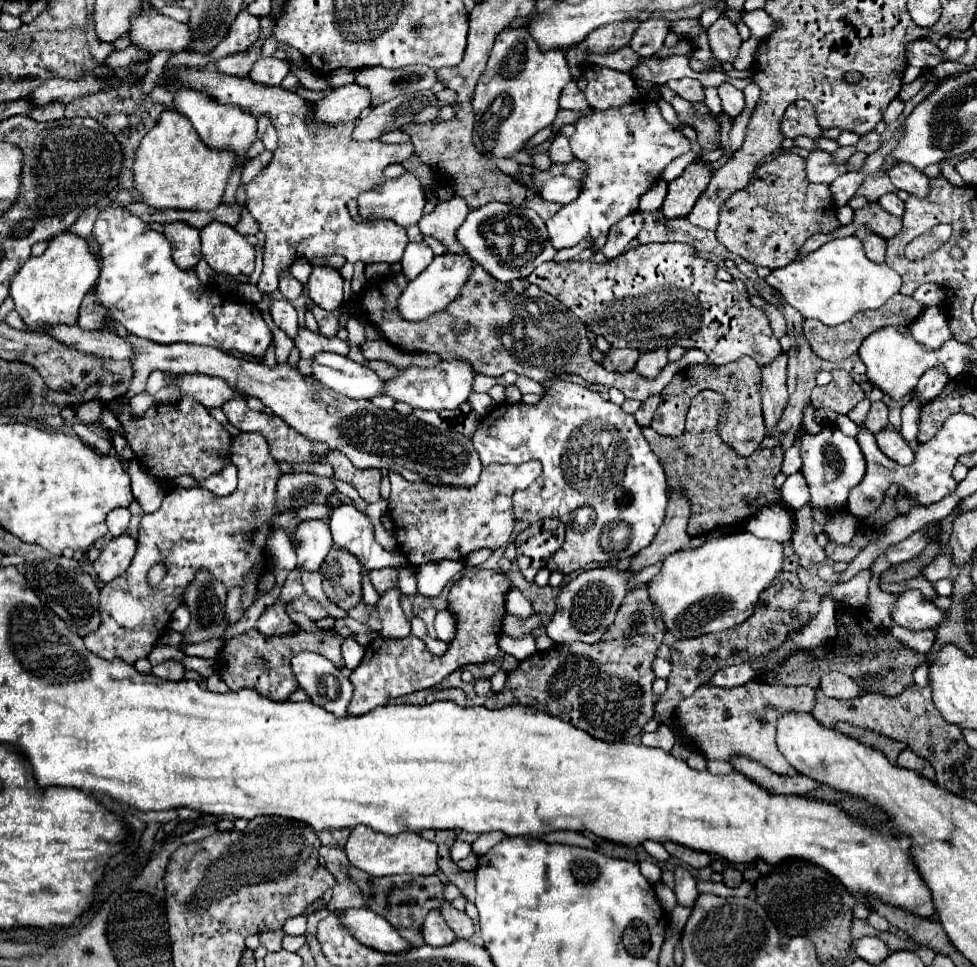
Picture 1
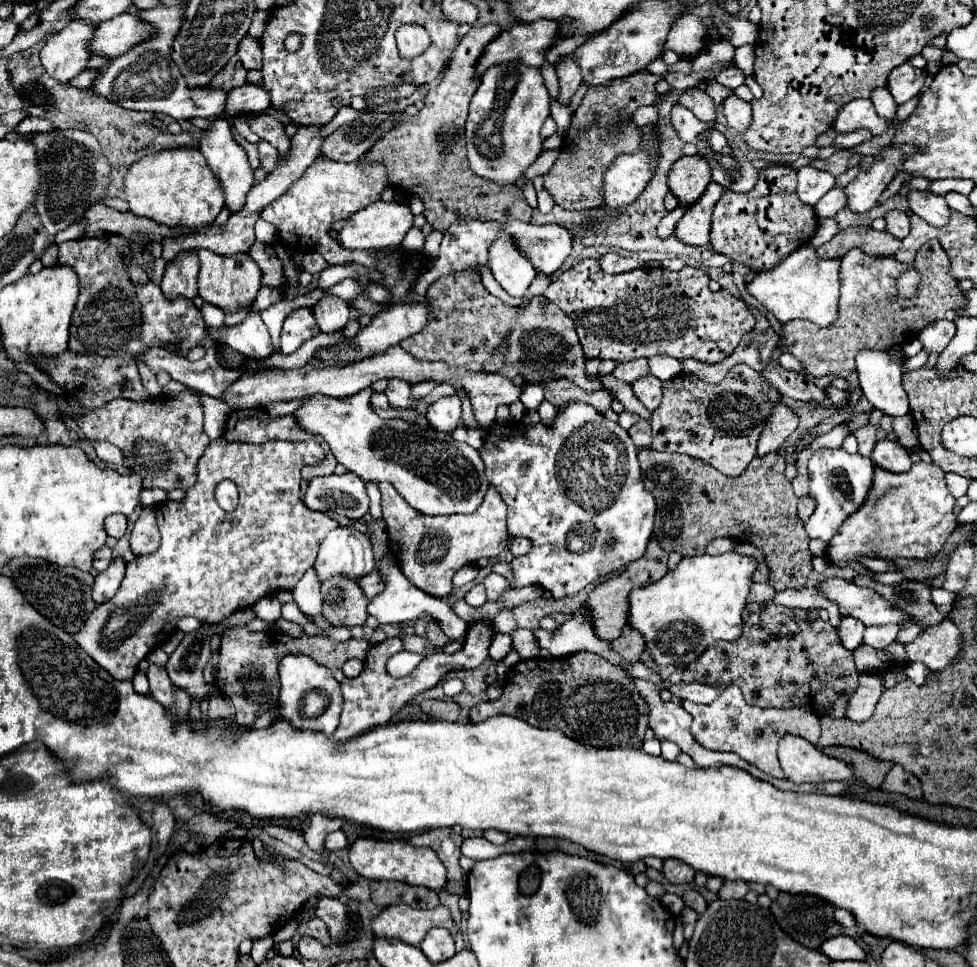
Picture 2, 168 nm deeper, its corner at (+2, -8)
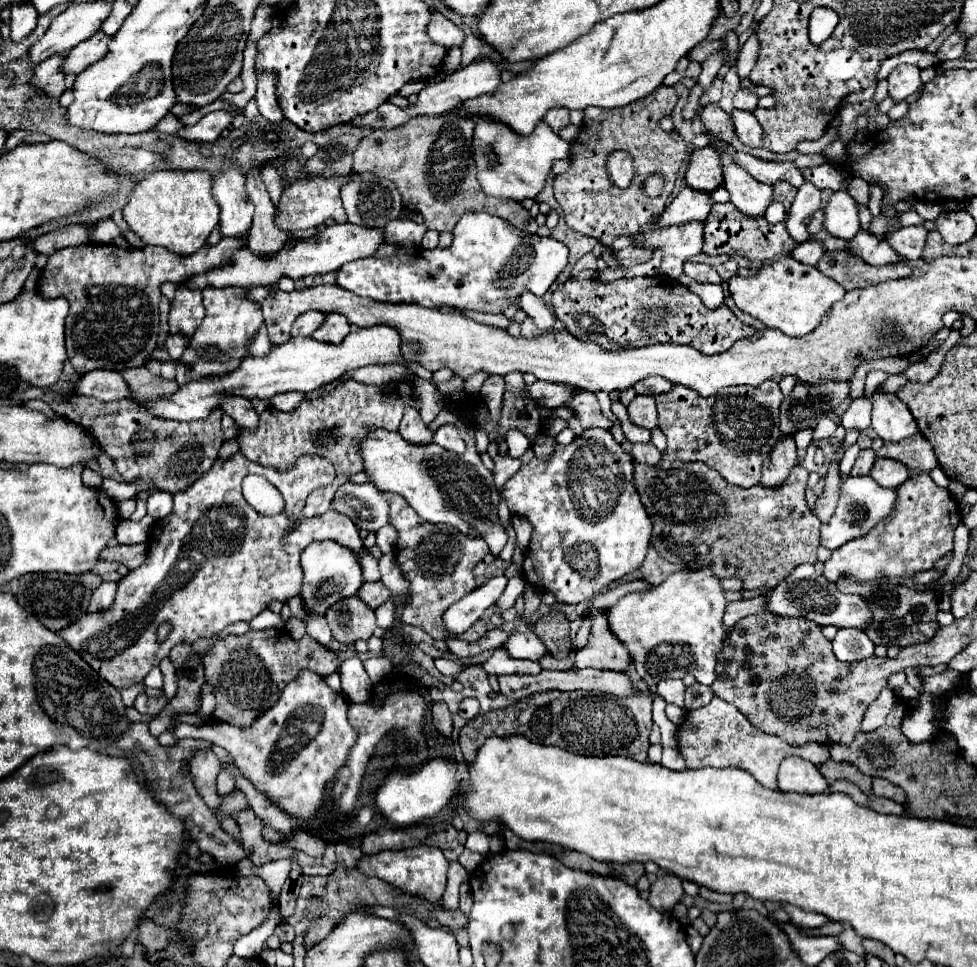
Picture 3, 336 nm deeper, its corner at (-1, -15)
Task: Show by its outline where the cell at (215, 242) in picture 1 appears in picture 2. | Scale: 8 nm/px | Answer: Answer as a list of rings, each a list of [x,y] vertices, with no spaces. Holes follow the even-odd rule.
[[[199,249],[199,295],[205,303],[213,303],[221,307],[225,313],[233,313],[241,307],[249,307],[261,289],[261,271],[257,263],[249,257],[249,253],[235,253],[235,255],[219,255],[207,249]]]

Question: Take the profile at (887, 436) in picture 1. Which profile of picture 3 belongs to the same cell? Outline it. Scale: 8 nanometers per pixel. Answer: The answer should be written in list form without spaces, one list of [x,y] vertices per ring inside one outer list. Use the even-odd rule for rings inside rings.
[[[876,460],[870,476],[882,488],[898,488],[908,480],[908,468],[904,468],[904,464],[894,460]]]

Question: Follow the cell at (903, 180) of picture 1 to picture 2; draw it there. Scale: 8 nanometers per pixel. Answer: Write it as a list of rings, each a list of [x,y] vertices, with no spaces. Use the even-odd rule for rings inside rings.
[[[911,189],[907,193],[907,203],[909,203],[909,209],[923,217],[929,225],[935,225],[935,227],[941,227],[945,225],[945,221],[949,221],[949,207],[945,203],[945,199],[941,195],[935,195],[931,191],[915,191]]]

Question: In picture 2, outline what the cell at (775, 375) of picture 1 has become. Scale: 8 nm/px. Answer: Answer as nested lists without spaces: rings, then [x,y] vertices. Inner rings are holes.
[[[783,401],[773,405],[771,417],[767,417],[763,433],[759,437],[757,455],[777,451],[783,445],[783,441],[797,429],[797,425],[799,425],[799,417],[787,405],[783,405]]]

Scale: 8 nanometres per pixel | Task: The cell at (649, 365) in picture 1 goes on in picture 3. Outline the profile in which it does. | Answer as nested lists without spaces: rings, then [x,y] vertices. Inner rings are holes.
[[[636,396],[628,404],[628,418],[632,424],[642,426],[642,428],[656,428],[658,424],[658,414],[656,414],[656,402],[652,396]]]

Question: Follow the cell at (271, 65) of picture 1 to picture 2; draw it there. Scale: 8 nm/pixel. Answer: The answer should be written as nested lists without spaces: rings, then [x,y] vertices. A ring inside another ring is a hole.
[[[245,83],[237,89],[229,91],[227,97],[227,115],[237,113],[253,113],[253,111],[267,111],[271,107],[269,91],[263,85]]]

